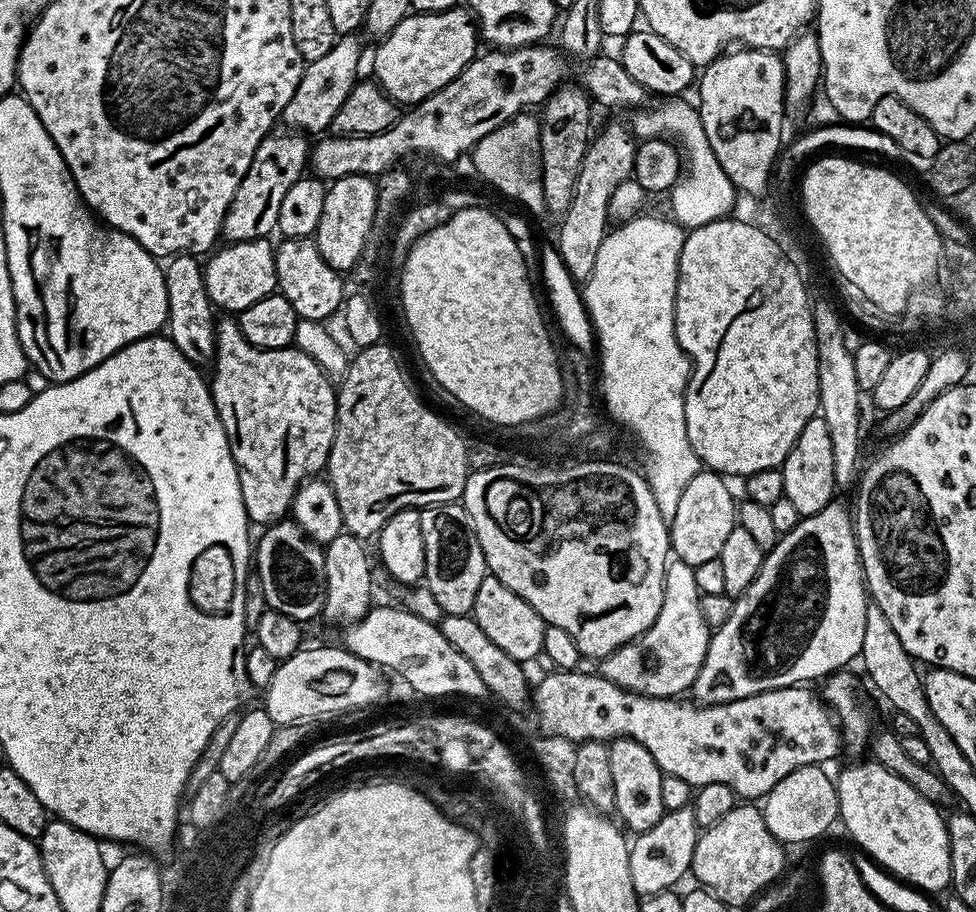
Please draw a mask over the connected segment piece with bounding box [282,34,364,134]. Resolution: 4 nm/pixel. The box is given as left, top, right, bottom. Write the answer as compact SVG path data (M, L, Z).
M356 34L341 35L322 58L305 63L298 90L294 90L290 102L286 102L286 110L282 117L285 129L301 134L324 134L331 129L334 114L342 110L342 102L350 98L353 86L358 83L359 76L356 75L360 72L360 55L364 52L360 38Z

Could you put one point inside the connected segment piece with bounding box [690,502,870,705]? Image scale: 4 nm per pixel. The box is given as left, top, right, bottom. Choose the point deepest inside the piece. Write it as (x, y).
(803, 618)

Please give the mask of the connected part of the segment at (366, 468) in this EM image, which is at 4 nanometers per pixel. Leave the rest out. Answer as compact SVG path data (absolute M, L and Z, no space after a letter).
M386 342L371 344L359 349L351 359L347 371L341 377L336 394L336 433L332 449L328 455L326 465L326 479L328 485L334 490L334 498L338 498L338 510L342 510L342 522L344 531L352 536L361 538L375 537L386 526L386 522L394 514L407 508L422 509L432 504L455 504L464 495L464 487L470 475L468 467L468 444L463 440L442 417L436 412L431 412L426 405L420 401L420 396L410 386L395 352L386 345Z

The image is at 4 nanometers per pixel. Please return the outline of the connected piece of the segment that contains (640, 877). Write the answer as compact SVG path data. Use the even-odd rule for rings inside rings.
M687 806L676 809L673 812L665 811L664 816L650 830L639 833L631 841L628 849L628 861L630 862L630 882L634 882L634 890L637 896L653 896L659 892L667 892L675 889L676 883L685 875L689 875L692 859L694 858L694 846L698 829L694 810Z

